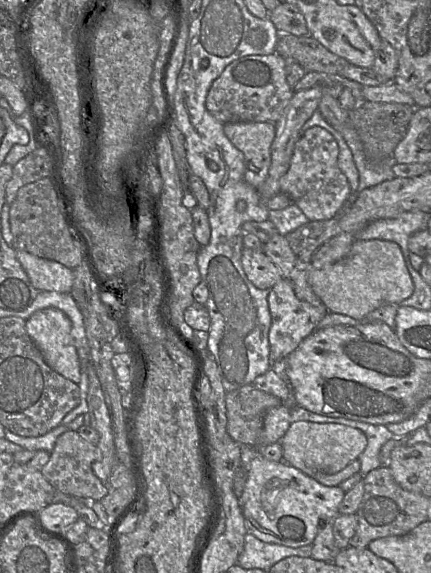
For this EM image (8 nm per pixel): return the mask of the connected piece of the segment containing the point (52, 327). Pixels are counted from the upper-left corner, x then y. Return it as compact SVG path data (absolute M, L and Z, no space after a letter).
M45 308L26 320L25 329L46 364L66 379L79 384L80 360L71 336L69 318L58 309Z

